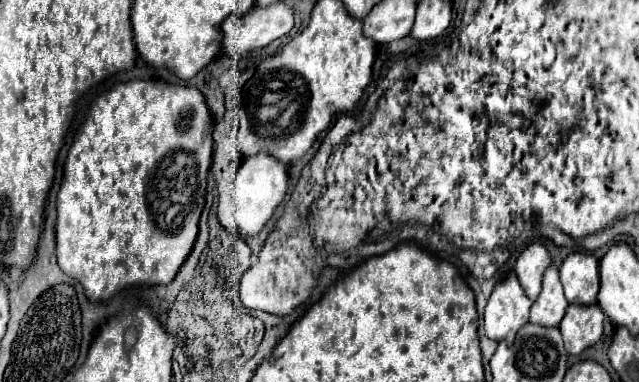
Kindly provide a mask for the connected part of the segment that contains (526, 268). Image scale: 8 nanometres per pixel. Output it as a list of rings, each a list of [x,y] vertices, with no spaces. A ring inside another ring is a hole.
[[[530,244],[516,260],[514,274],[518,276],[520,286],[524,288],[524,294],[530,300],[536,300],[536,296],[542,290],[542,276],[544,270],[552,264],[548,250],[542,244]]]

